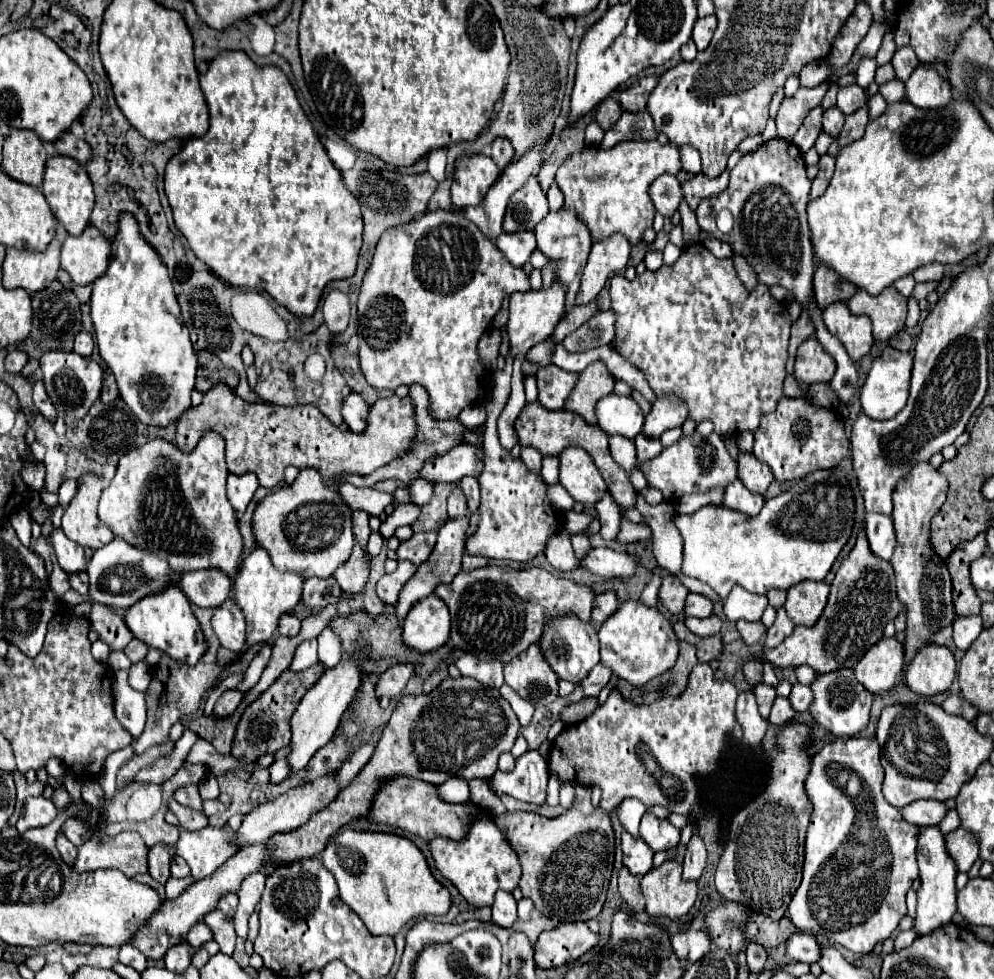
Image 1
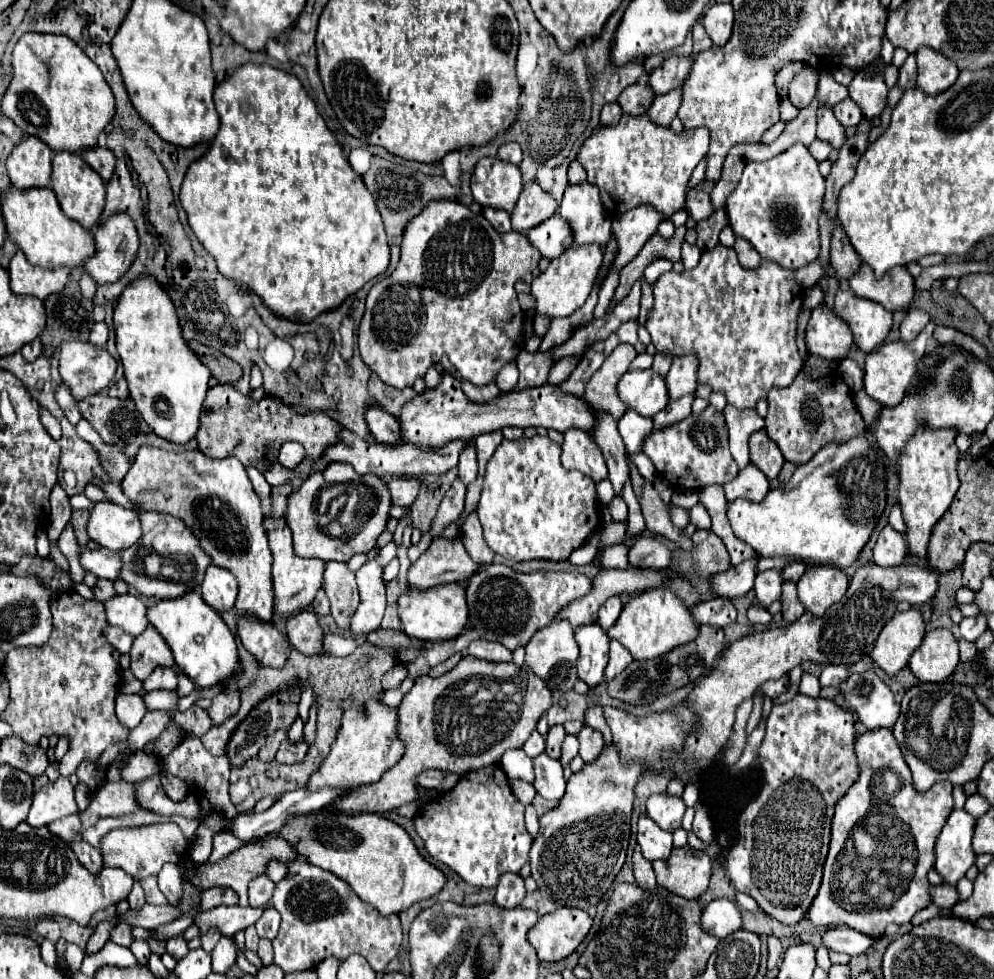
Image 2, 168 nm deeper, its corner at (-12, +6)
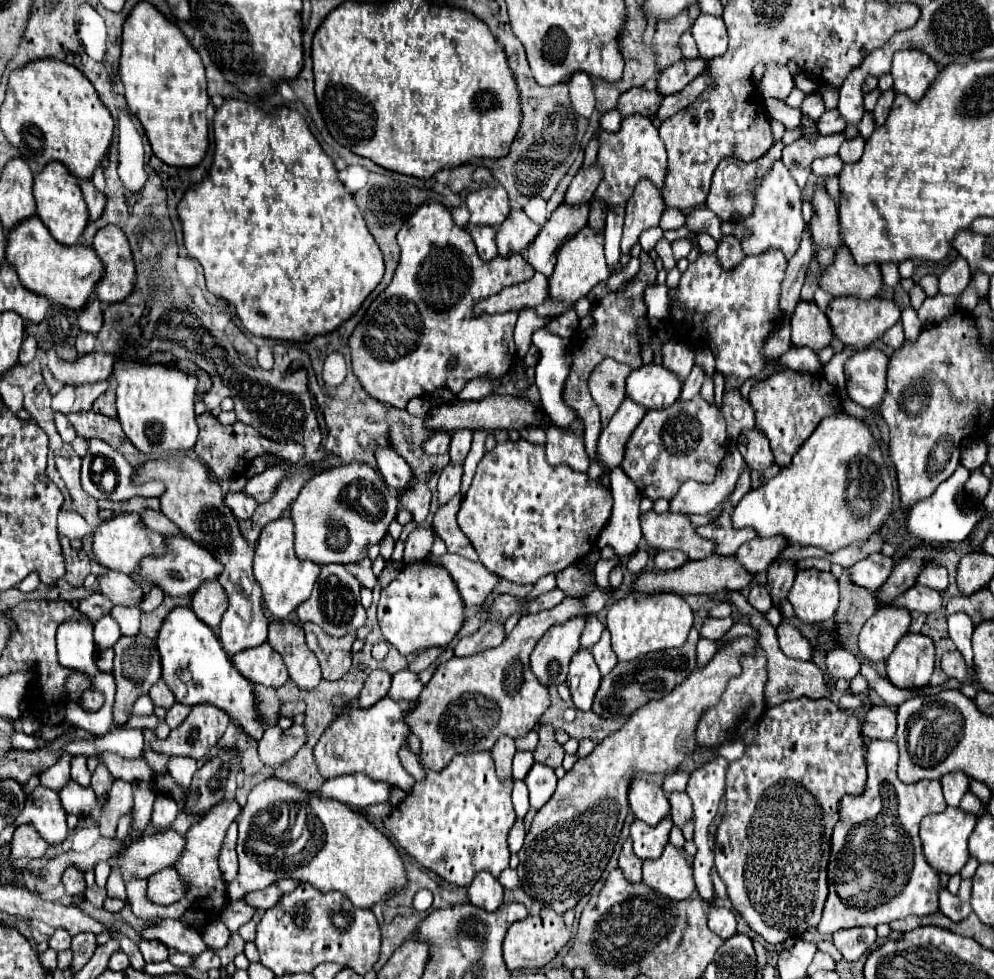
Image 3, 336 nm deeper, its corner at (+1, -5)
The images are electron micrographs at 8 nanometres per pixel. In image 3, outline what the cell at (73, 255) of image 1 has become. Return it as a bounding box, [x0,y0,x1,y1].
[92,225,136,303]

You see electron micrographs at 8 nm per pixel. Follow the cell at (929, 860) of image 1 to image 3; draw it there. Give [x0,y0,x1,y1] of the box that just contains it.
[920,807,978,875]

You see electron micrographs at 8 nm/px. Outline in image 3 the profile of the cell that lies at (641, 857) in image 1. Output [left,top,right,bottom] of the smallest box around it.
[630,817,672,859]

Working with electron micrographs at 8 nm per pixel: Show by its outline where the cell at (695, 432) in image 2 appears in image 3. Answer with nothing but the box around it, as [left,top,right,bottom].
[620,395,726,499]

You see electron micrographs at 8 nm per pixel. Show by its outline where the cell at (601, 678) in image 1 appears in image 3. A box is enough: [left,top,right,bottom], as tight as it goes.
[590,631,618,675]

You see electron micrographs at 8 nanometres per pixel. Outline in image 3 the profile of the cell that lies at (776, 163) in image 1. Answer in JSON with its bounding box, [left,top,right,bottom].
[732,159,806,259]

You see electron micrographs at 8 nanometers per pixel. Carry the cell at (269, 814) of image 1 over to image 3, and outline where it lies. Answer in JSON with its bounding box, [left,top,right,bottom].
[314,697,414,791]

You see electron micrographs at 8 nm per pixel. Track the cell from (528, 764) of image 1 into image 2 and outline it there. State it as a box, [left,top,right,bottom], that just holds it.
[535,752,565,802]

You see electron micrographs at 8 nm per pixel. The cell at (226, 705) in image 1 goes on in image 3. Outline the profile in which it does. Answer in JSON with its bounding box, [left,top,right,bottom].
[142,703,230,759]

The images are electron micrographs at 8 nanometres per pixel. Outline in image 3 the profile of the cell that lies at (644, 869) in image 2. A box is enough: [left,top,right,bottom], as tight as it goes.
[620,839,642,883]

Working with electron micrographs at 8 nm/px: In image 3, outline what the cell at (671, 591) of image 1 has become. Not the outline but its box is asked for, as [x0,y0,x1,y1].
[696,511,756,557]

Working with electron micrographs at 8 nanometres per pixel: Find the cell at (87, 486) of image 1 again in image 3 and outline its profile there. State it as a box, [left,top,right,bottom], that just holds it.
[92,513,162,575]

